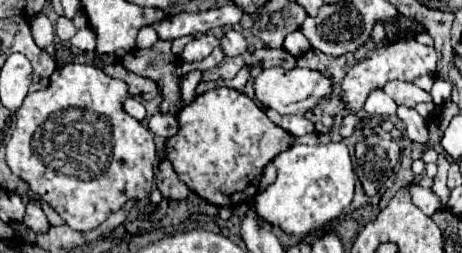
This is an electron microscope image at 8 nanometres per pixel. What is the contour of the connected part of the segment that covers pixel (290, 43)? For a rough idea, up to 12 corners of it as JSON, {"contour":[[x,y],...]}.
{"contour":[[301,31],[285,37],[283,49],[295,57],[311,49]]}

